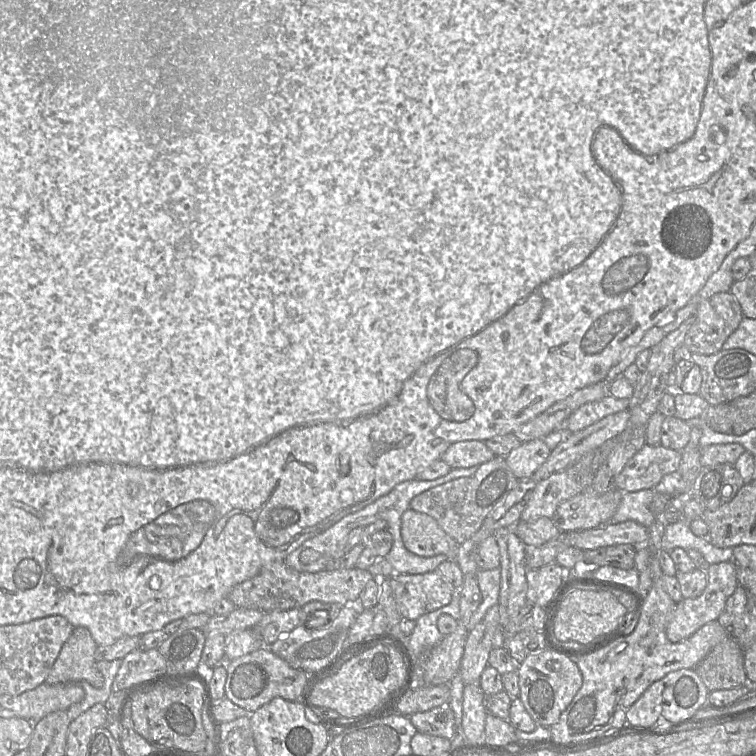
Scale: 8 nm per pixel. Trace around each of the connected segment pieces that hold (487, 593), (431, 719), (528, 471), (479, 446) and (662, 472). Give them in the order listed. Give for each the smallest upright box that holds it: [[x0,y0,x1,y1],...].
[[467,568,500,632],[410,705,455,740],[505,439,550,480],[441,440,495,469],[614,444,681,493]]

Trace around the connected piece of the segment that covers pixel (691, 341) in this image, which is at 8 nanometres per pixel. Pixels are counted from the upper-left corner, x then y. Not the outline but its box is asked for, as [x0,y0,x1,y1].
[683,292,743,355]

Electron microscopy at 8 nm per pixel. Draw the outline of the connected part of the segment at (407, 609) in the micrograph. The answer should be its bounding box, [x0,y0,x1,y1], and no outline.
[391,571,452,621]

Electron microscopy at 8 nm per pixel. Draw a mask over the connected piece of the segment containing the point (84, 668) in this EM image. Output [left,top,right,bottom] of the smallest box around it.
[44,627,104,688]

